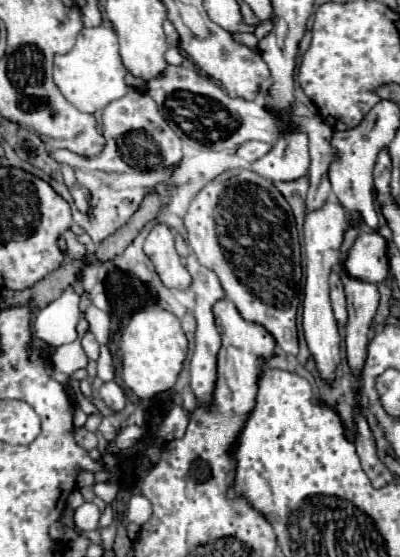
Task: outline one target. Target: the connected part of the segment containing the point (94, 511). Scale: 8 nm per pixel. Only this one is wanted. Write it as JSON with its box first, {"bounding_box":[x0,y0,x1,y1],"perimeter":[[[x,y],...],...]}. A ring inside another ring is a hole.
{"bounding_box":[74,502,100,532],"perimeter":[[[84,502],[74,512],[74,524],[76,524],[78,530],[86,530],[86,532],[96,530],[98,528],[98,518],[100,518],[100,510],[92,502]]]}

